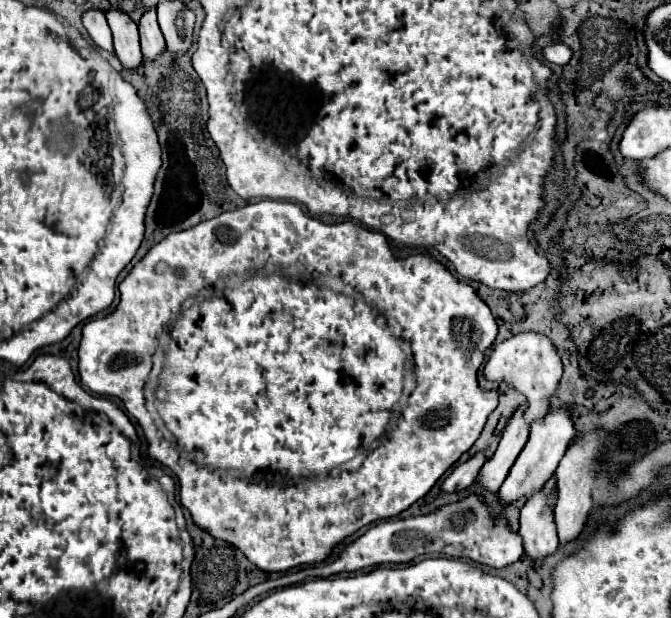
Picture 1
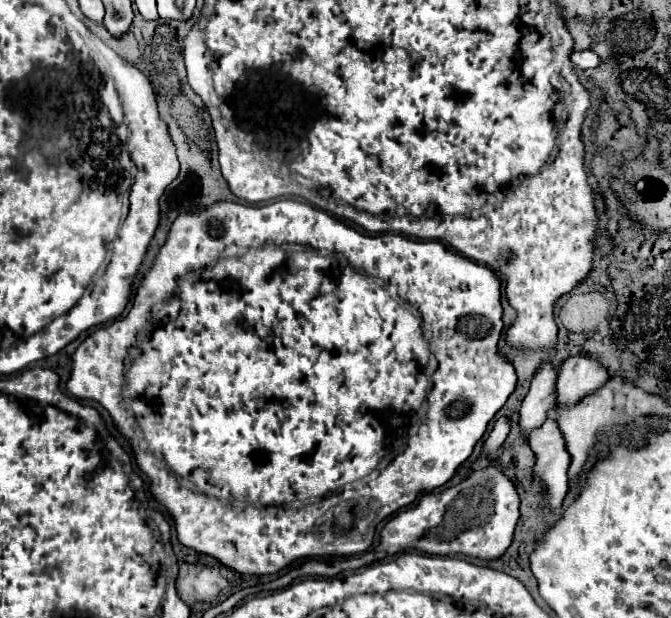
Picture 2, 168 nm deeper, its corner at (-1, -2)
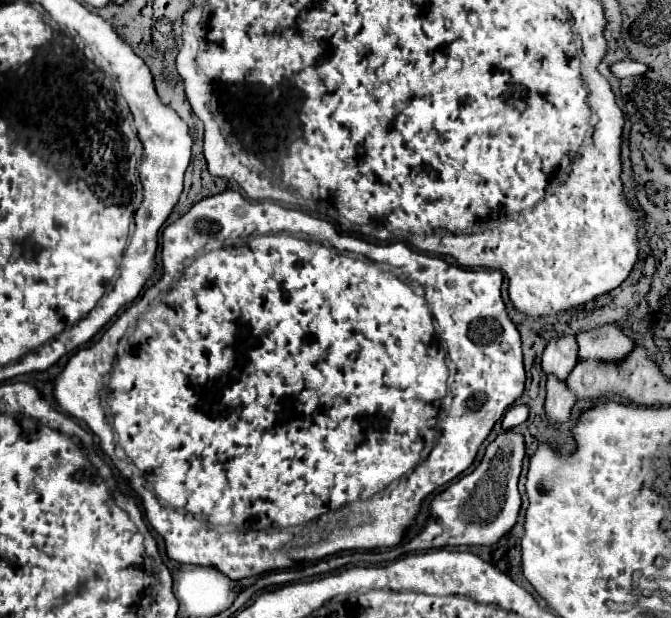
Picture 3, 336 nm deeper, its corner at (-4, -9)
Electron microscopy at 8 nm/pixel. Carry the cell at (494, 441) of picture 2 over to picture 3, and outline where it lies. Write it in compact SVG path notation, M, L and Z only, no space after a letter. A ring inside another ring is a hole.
M514 405L514 407L510 407L506 411L506 415L502 419L502 431L508 431L508 429L518 427L526 419L528 419L528 407L526 405Z

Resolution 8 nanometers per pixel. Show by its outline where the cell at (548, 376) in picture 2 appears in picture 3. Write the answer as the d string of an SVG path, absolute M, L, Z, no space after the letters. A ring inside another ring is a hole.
M560 337L546 345L542 355L542 371L546 375L556 375L556 379L566 381L576 365L576 339Z

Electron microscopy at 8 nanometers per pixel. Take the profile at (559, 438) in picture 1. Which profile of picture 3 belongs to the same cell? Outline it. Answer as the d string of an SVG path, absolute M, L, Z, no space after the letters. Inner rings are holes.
M602 325L588 333L580 333L576 337L578 343L578 361L580 359L604 359L618 363L632 351L632 341L616 327Z

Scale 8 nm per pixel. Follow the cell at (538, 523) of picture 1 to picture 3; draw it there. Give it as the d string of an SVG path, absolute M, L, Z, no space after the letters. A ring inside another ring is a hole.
M548 377L546 383L546 403L544 411L550 425L564 425L572 419L572 407L576 403L574 395L568 391L566 383L560 383L556 377Z

